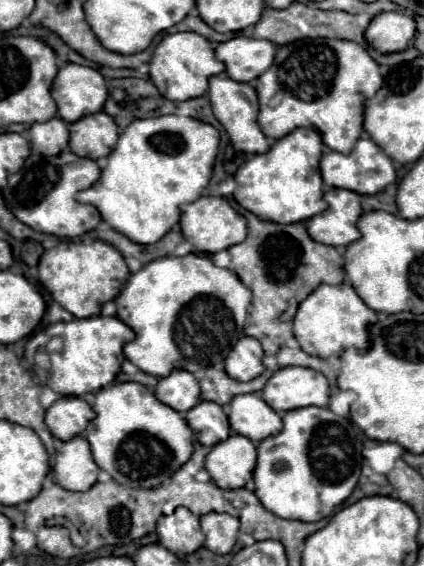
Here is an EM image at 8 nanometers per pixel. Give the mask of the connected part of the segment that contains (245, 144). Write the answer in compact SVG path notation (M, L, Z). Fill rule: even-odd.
M214 75L209 79L208 98L216 119L228 131L234 149L244 153L264 153L270 147L270 141L260 131L256 117L258 117L258 97L256 91L248 83L236 83L226 75Z

